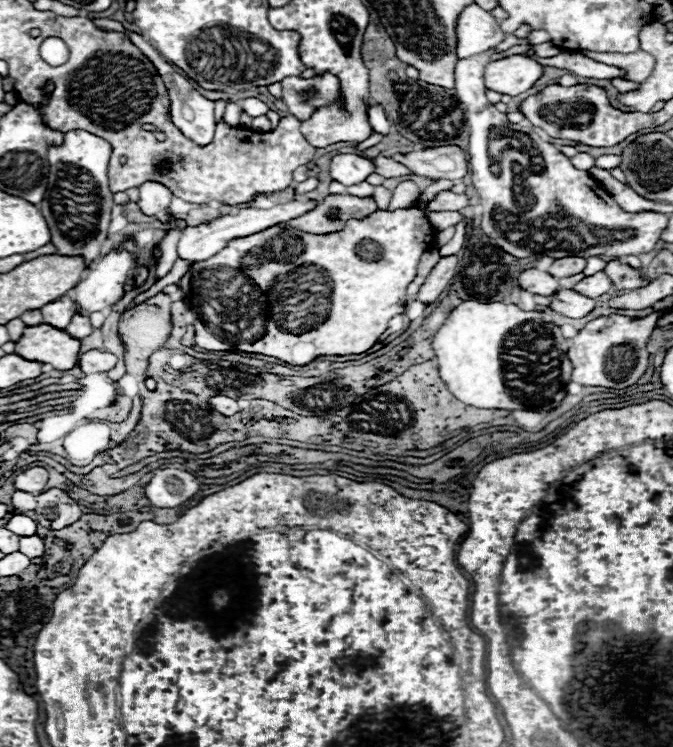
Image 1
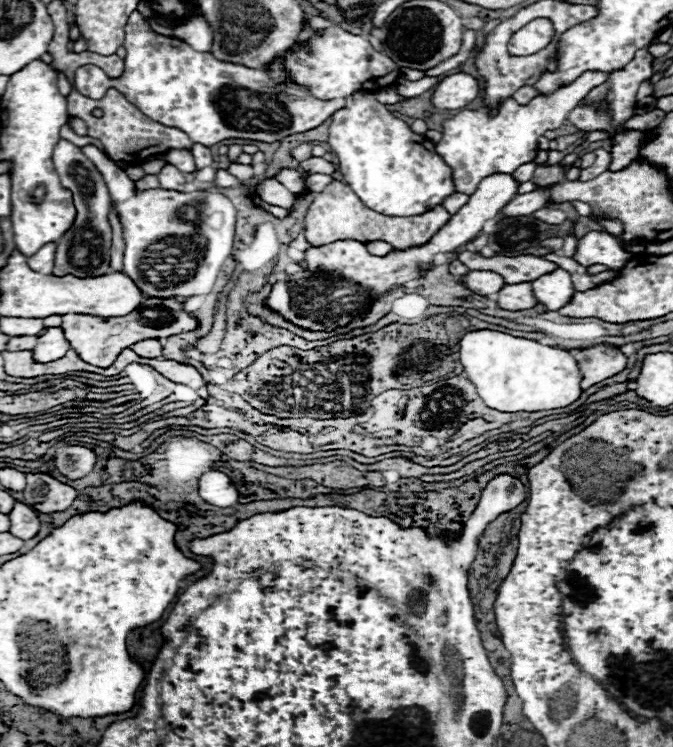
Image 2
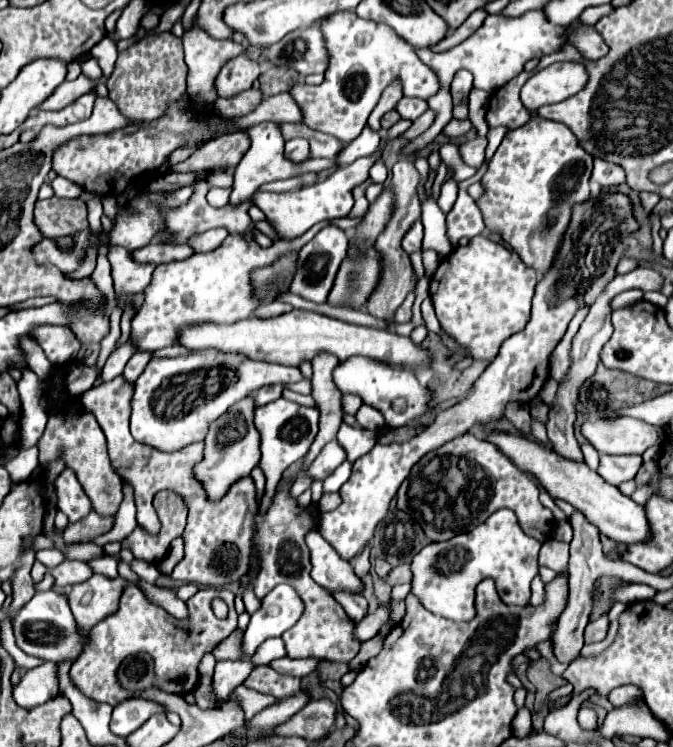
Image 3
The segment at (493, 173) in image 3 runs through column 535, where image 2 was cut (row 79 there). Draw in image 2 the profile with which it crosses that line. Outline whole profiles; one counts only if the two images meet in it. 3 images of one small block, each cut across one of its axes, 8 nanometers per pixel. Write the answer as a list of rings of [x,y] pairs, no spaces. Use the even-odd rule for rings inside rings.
[[[132,12],[126,24],[126,38],[124,44],[126,58],[124,58],[124,74],[116,78],[116,90],[120,90],[130,104],[134,104],[140,112],[144,112],[154,122],[164,126],[180,128],[190,136],[192,142],[212,146],[216,142],[228,138],[246,138],[246,140],[260,140],[260,142],[278,142],[290,134],[306,132],[320,126],[328,116],[332,116],[338,108],[346,104],[346,98],[334,100],[318,100],[310,96],[306,90],[298,86],[274,84],[264,70],[252,70],[240,64],[228,64],[216,60],[210,52],[196,52],[186,42],[176,38],[166,38],[154,34],[146,18],[140,12]]]

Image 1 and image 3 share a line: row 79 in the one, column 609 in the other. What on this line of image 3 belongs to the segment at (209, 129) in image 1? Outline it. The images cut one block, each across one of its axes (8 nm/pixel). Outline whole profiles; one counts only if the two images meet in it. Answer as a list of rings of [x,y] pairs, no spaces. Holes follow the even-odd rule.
[[[594,158],[592,178],[594,178],[602,188],[608,188],[608,186],[612,186],[612,184],[622,184],[624,178],[626,178],[626,172],[624,172],[624,168],[618,166],[618,164],[606,162],[606,160],[602,160],[602,158]]]

